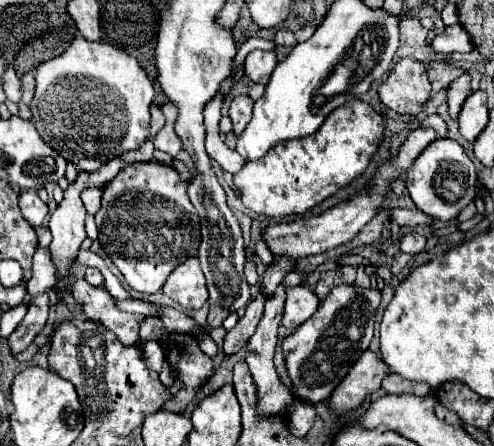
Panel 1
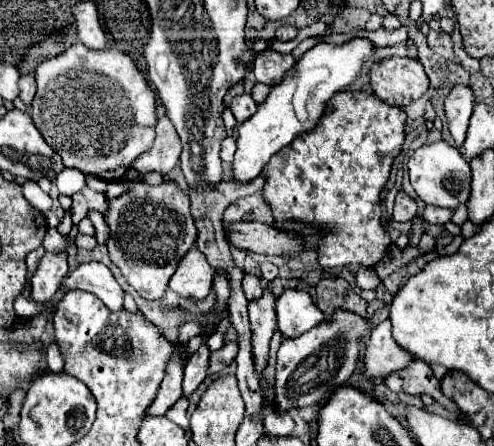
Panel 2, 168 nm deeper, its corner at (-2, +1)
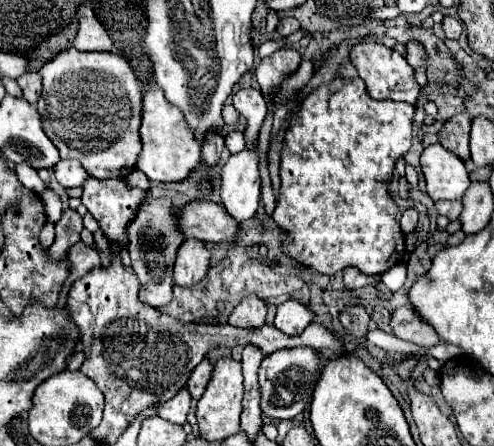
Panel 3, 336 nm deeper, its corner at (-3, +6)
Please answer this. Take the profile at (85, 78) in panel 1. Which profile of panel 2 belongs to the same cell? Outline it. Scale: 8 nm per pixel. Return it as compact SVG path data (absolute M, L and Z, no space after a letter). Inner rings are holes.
M78 42L66 52L42 62L36 68L36 82L38 92L32 100L32 120L44 140L62 156L66 168L78 168L84 174L116 182L124 178L132 162L152 146L152 138L156 136L156 96L128 54L116 48L92 50Z

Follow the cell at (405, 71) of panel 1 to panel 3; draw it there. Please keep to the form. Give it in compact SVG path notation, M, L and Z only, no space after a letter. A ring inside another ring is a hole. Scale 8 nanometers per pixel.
M367 41L367 43L357 43L349 49L349 57L351 63L355 65L355 69L359 71L359 77L365 81L367 85L367 93L373 99L393 99L393 101L405 101L415 105L421 93L419 83L413 77L413 69L409 67L409 63L405 61L403 55L399 55L397 51L375 43L375 41Z

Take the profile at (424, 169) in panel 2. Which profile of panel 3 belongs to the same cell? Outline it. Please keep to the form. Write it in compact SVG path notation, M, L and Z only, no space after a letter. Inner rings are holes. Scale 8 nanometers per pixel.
M439 143L429 145L423 151L421 167L427 179L427 195L433 201L461 199L471 185L465 163Z

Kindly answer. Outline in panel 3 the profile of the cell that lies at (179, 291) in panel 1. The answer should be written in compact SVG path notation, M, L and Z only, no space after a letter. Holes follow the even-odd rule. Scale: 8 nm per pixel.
M197 239L183 241L177 253L175 269L173 269L175 285L191 287L205 277L207 269L209 269L209 251L205 243Z

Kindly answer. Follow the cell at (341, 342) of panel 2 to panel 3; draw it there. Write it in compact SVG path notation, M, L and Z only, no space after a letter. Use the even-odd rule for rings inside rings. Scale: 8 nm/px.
M309 347L281 349L279 353L267 355L259 367L259 389L261 389L261 413L273 421L293 419L311 401L313 387L319 379L319 365L323 359Z

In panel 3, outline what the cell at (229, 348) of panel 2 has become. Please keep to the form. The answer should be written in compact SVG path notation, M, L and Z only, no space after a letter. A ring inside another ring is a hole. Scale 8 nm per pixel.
M207 359L201 361L201 363L193 369L193 373L191 373L189 381L187 381L187 391L189 391L191 399L199 399L199 397L203 395L203 391L205 391L205 387L207 387L207 381L211 379L211 371L213 371L213 365L211 365Z

